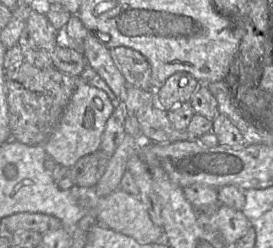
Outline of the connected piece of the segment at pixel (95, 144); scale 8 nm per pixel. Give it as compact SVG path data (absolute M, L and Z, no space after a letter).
M78 83L58 125L43 144L47 156L58 164L71 168L82 157L99 150L107 120L114 109L103 90Z

